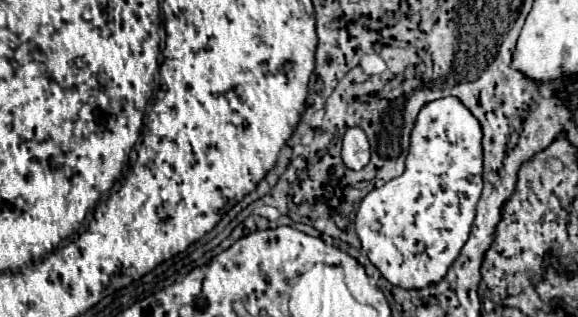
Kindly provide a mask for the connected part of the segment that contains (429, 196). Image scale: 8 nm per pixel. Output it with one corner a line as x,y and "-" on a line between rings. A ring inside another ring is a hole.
454,96
432,100
424,104
416,116
404,174
398,176
398,180
390,180
382,188
372,190
360,202
356,216
356,232
360,236
362,250
368,254
370,262
382,272
382,276
394,286
410,290
440,282
468,240
480,194
482,194
480,122

